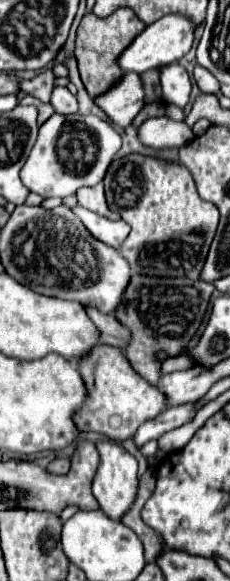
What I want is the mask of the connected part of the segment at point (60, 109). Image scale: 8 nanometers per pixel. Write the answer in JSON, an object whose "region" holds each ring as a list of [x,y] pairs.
{"region":[[[56,87],[52,91],[50,105],[60,115],[70,115],[70,113],[76,113],[78,111],[78,101],[76,101],[76,97],[66,87]]]}

